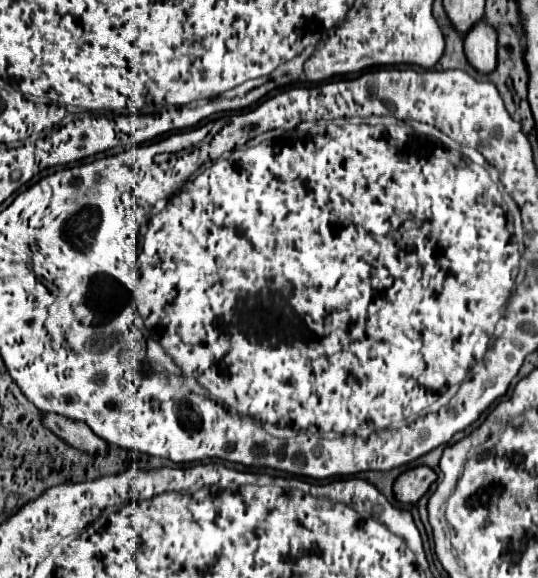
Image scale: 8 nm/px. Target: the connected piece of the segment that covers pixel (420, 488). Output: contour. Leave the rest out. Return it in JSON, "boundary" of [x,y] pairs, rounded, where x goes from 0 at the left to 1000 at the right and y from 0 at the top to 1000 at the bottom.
{"boundary":[[[773,806],[773,810],[747,817],[732,834],[736,865],[751,872],[773,872],[792,855],[792,848],[810,827],[814,827],[810,817],[796,806]]]}

